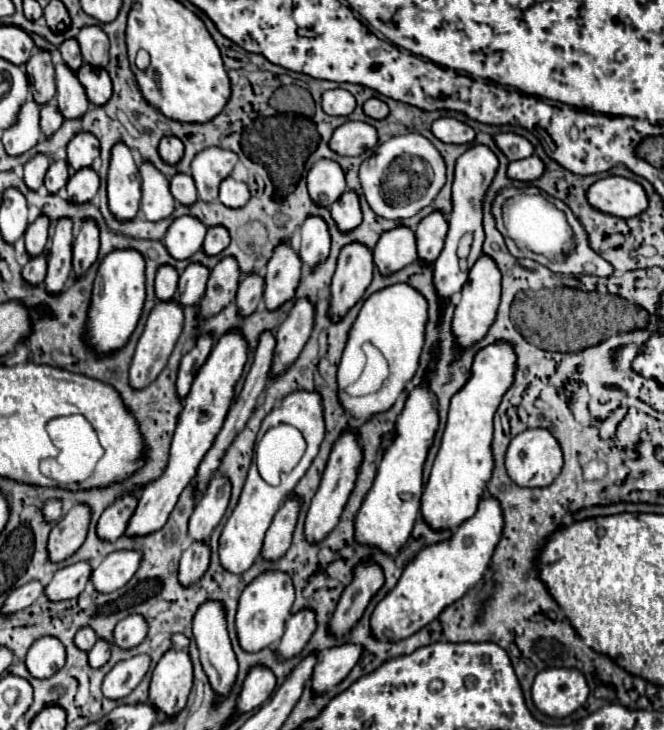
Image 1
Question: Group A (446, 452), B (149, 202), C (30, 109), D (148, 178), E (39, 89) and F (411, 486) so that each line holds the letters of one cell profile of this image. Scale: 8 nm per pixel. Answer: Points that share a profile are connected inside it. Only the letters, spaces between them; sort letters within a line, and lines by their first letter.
A
B D
C
E
F

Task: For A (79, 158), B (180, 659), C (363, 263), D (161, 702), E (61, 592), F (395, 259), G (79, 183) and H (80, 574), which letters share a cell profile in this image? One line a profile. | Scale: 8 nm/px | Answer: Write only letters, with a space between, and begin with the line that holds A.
A
B D
C
E H
F
G

